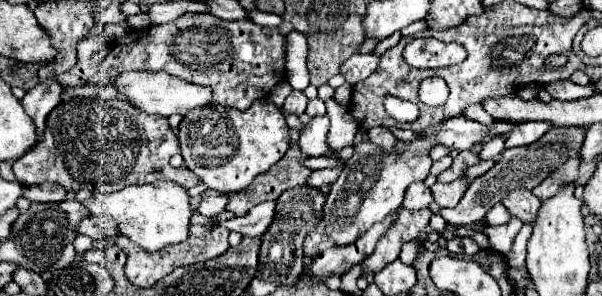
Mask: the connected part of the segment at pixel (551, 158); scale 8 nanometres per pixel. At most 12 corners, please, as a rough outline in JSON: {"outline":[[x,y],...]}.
{"outline":[[552,127],[532,145],[506,149],[454,209],[452,225],[476,223],[518,187],[534,189],[570,157],[584,127]]}

